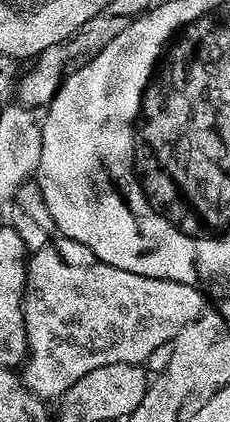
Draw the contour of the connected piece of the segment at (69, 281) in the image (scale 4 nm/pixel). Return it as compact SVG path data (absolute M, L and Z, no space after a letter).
M55 238L44 245L44 249L33 252L26 264L22 312L26 322L27 352L20 378L26 384L27 391L31 391L37 399L57 401L92 369L116 362L145 364L149 353L165 342L173 342L184 325L192 325L192 321L202 316L202 298L203 292L197 287L184 285L180 281L140 277L140 273L128 273L128 269L116 269L116 265L100 261L88 245Z

